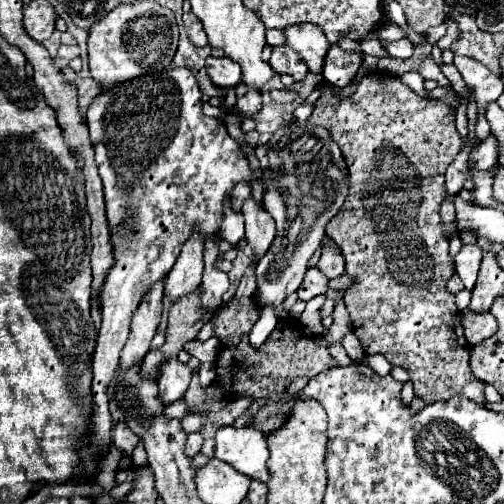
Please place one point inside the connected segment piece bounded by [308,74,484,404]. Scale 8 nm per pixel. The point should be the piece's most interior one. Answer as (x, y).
(397, 145)

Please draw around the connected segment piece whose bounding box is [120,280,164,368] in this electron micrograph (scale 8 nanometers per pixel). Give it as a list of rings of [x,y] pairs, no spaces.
[[[160,280],[160,284],[154,284],[154,288],[148,288],[148,296],[144,296],[140,308],[136,308],[130,324],[130,336],[120,356],[120,364],[124,368],[130,368],[134,362],[140,362],[150,350],[150,342],[160,324],[162,296],[164,280]]]

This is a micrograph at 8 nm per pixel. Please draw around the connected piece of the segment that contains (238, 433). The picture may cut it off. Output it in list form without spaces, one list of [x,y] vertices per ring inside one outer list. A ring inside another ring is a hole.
[[[224,426],[216,432],[216,458],[230,464],[244,476],[260,482],[270,480],[268,446],[262,432],[254,428]]]

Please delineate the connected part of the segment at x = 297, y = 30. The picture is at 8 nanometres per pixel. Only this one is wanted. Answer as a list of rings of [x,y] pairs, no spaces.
[[[296,24],[286,28],[284,34],[286,44],[302,56],[310,72],[320,74],[320,68],[324,66],[324,52],[330,48],[324,32],[316,24]]]

